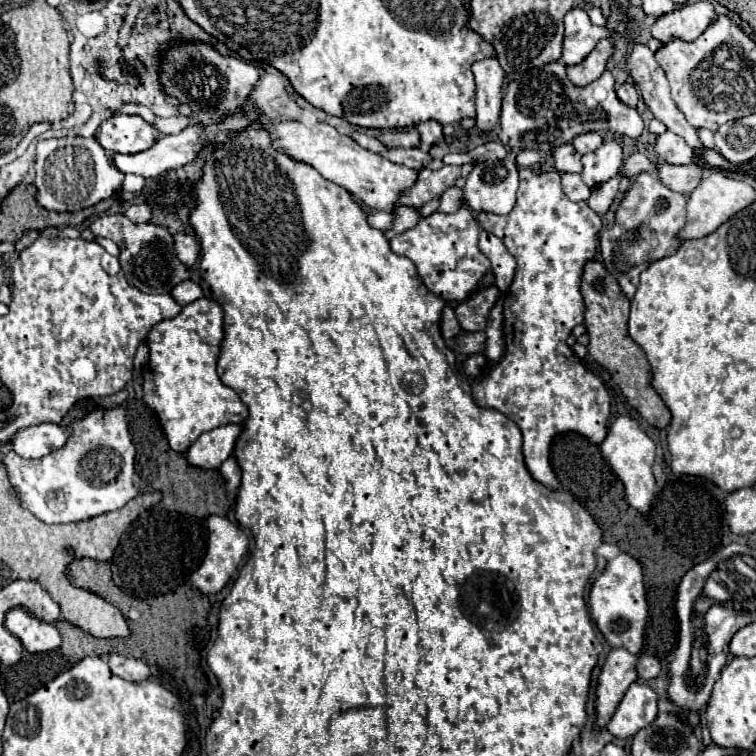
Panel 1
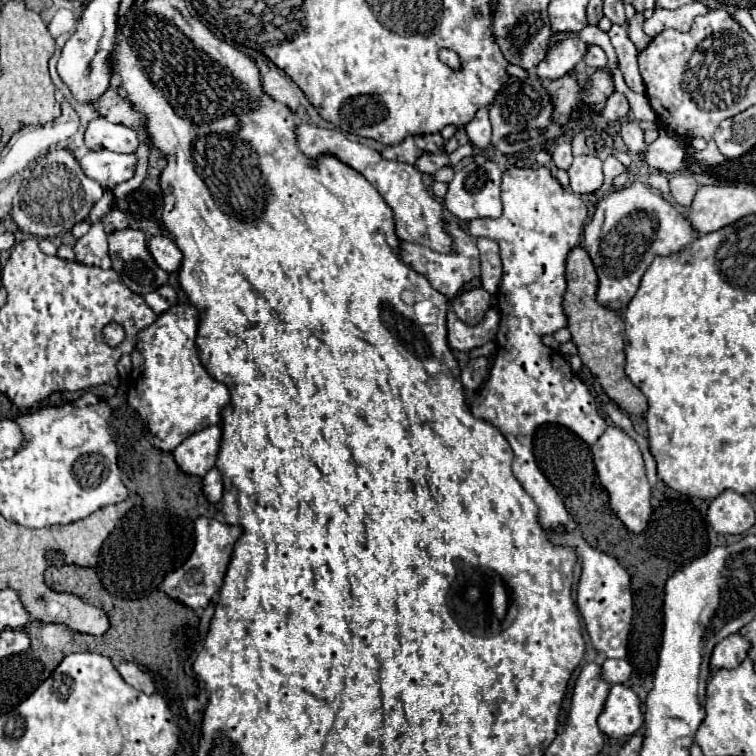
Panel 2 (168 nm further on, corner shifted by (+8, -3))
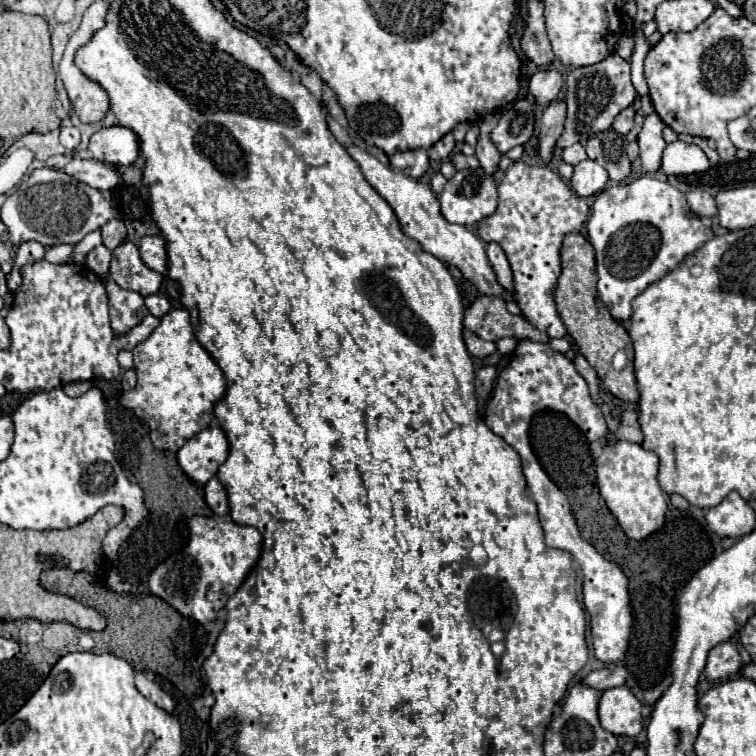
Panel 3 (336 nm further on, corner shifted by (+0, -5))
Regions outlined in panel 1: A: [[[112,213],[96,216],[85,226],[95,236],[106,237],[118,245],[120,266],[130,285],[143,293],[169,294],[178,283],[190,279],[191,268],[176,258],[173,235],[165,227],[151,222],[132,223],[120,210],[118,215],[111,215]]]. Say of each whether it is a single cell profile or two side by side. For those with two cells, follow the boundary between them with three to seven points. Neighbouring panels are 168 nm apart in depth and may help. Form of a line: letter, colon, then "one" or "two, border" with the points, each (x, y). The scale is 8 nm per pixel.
A: one

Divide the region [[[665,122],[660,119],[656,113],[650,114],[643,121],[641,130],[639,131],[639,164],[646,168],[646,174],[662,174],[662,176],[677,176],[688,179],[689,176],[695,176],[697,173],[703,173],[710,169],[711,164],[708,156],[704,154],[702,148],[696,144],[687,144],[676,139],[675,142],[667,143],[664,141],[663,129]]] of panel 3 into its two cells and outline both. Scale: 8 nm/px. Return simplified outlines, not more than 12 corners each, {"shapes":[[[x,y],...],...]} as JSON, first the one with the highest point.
{"shapes":[[[656,113],[642,123],[638,162],[660,174],[665,122]],[[676,139],[663,150],[664,178],[706,172],[702,148]]]}

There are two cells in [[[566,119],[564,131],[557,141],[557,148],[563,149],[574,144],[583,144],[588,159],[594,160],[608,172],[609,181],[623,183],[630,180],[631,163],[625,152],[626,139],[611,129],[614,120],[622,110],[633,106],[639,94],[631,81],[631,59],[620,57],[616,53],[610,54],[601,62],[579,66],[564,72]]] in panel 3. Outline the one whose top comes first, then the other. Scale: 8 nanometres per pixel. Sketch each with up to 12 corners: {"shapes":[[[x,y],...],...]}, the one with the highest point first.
{"shapes":[[[631,59],[564,72],[557,148],[611,129],[639,94]],[[609,129],[591,136],[588,159],[606,169],[609,181],[630,180],[635,167],[625,136]]]}

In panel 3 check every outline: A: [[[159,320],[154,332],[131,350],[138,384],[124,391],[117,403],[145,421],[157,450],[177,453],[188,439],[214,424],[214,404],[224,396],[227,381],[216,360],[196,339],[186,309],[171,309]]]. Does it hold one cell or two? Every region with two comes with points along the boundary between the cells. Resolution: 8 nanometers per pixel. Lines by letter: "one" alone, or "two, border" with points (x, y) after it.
A: one

